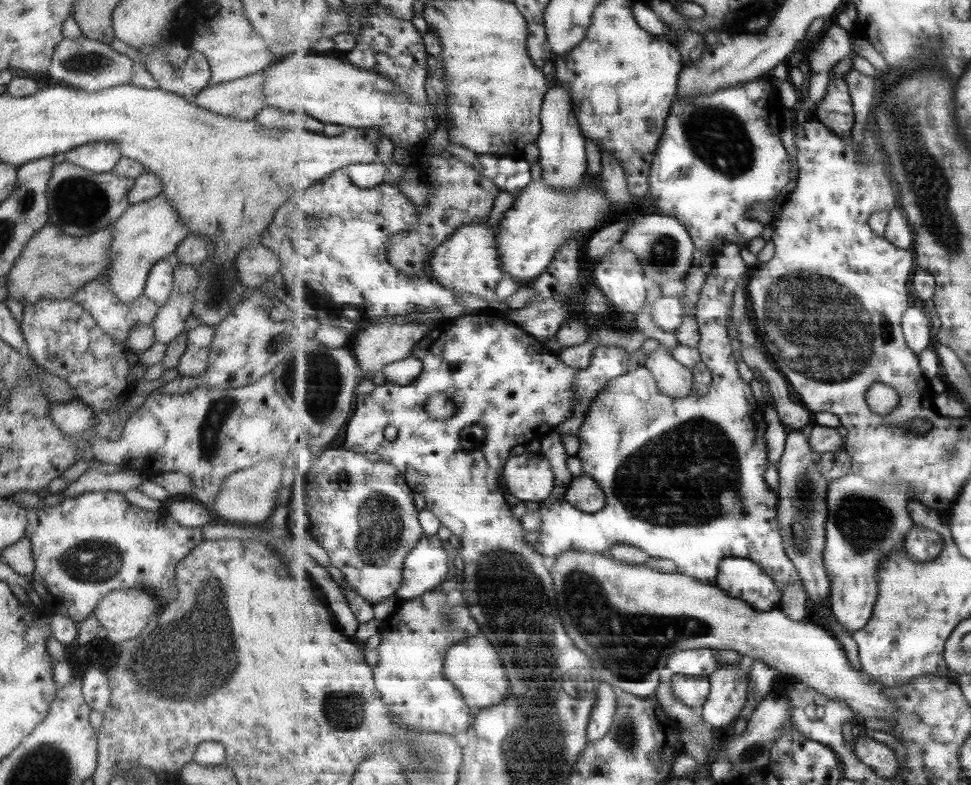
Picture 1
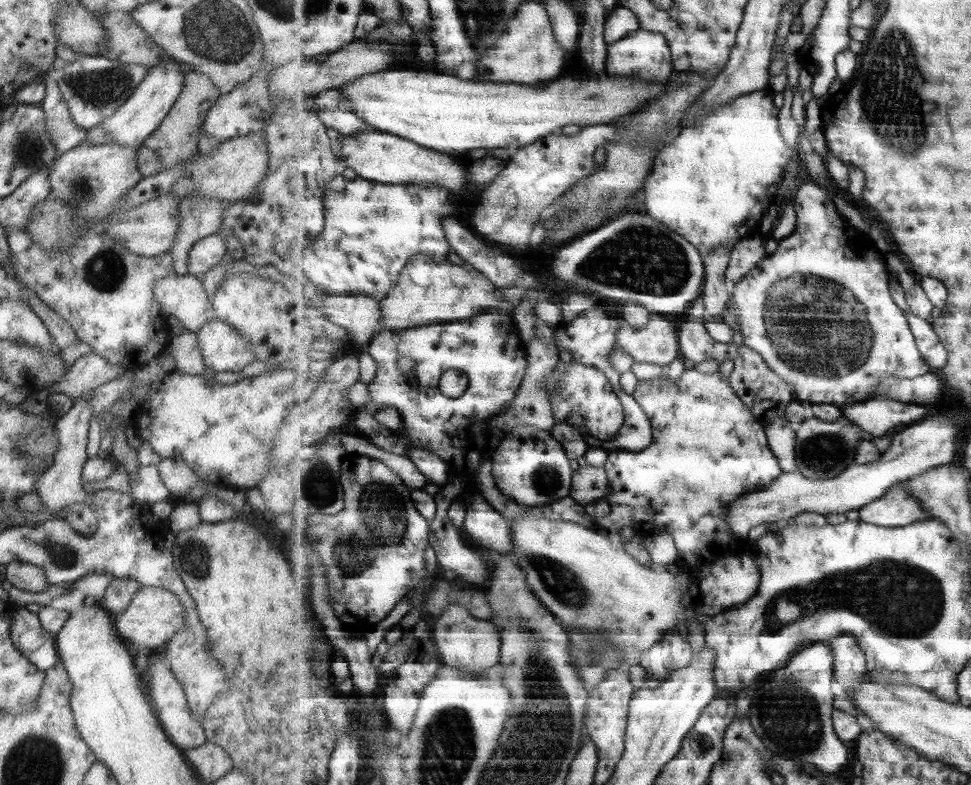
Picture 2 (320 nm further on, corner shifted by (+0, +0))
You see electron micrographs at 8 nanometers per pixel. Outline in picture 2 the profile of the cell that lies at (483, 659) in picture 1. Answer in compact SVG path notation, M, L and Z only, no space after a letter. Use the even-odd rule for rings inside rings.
M449 604L447 610L437 618L433 626L433 636L442 662L463 666L475 672L485 672L501 660L501 631L494 623L475 618L463 604Z

